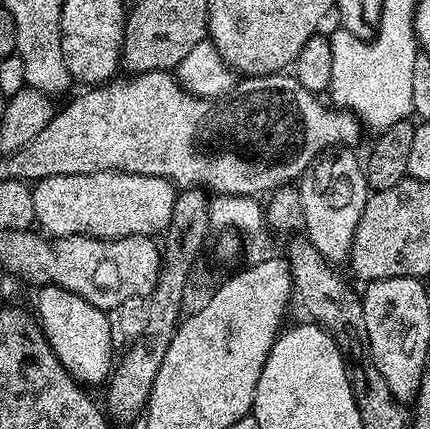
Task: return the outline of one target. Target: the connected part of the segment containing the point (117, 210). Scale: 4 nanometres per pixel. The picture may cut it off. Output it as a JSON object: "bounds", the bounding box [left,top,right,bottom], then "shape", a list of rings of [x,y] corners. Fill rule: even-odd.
{"bounds":[31,172,177,240],"shape":[[[129,172],[51,176],[35,181],[31,189],[36,224],[49,237],[93,236],[103,240],[123,236],[155,237],[163,233],[170,222],[177,194],[177,189],[166,178]]]}

